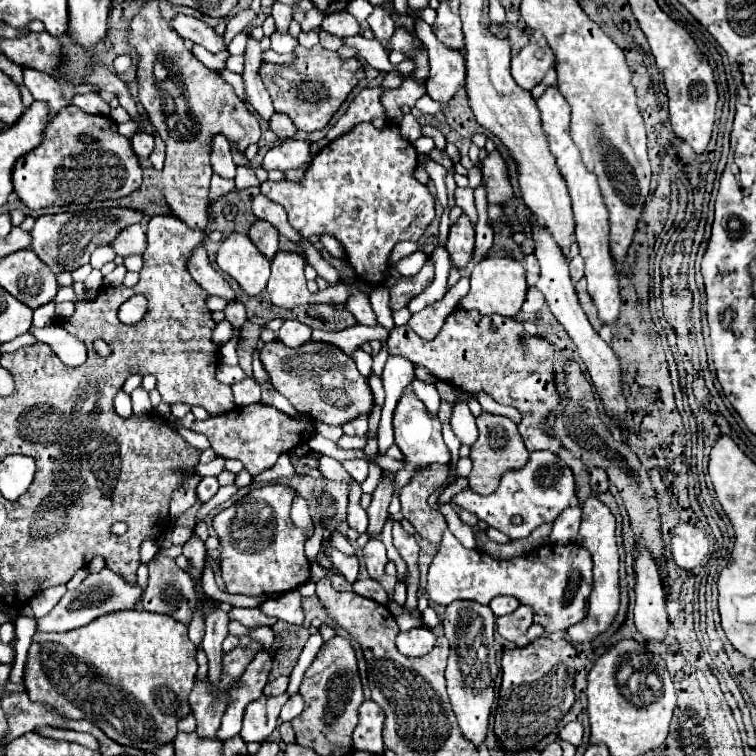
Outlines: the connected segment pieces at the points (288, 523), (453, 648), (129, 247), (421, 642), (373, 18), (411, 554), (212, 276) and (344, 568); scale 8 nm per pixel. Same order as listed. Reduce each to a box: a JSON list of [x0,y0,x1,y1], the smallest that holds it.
[[212,485,310,595],[442,601,498,747],[112,225,146,257],[396,629,434,657],[368,7,396,51],[392,521,418,611],[188,245,234,299],[324,543,360,583]]

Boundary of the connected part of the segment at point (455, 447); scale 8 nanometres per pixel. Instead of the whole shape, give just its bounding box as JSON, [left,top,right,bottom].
[442,423,461,486]

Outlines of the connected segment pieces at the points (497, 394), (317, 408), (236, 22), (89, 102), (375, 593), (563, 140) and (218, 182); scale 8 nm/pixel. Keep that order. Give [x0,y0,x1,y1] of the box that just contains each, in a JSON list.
[[386,309,560,453],[260,341,372,425],[224,7,258,45],[72,93,110,117],[352,579,390,607],[536,87,620,323],[209,173,234,201]]

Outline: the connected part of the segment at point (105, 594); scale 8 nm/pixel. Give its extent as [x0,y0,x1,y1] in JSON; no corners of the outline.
[38,567,142,633]

